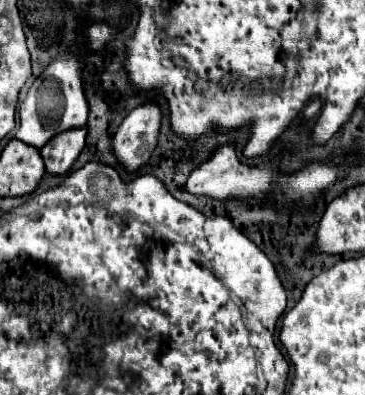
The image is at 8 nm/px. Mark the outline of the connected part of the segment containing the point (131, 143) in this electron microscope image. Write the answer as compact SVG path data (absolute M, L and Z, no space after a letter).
M149 102L127 114L119 130L111 138L117 162L127 174L139 170L153 154L161 128L161 110Z

